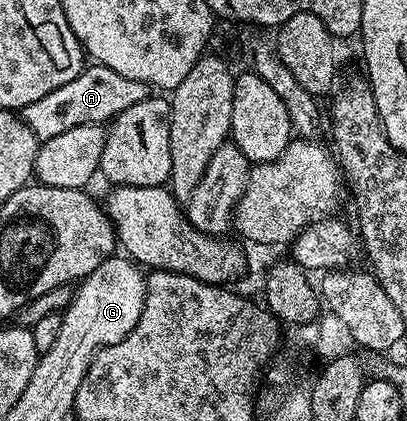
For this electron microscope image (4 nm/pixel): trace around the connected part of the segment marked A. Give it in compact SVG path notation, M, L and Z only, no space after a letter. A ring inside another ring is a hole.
M93 63L81 70L74 82L66 82L66 86L50 90L50 94L38 98L38 102L30 102L30 106L22 109L22 119L36 139L43 142L66 130L74 130L74 126L79 124L107 125L118 114L122 114L122 110L130 110L130 106L147 100L149 95L147 84L122 78L122 74L114 74L114 70Z

